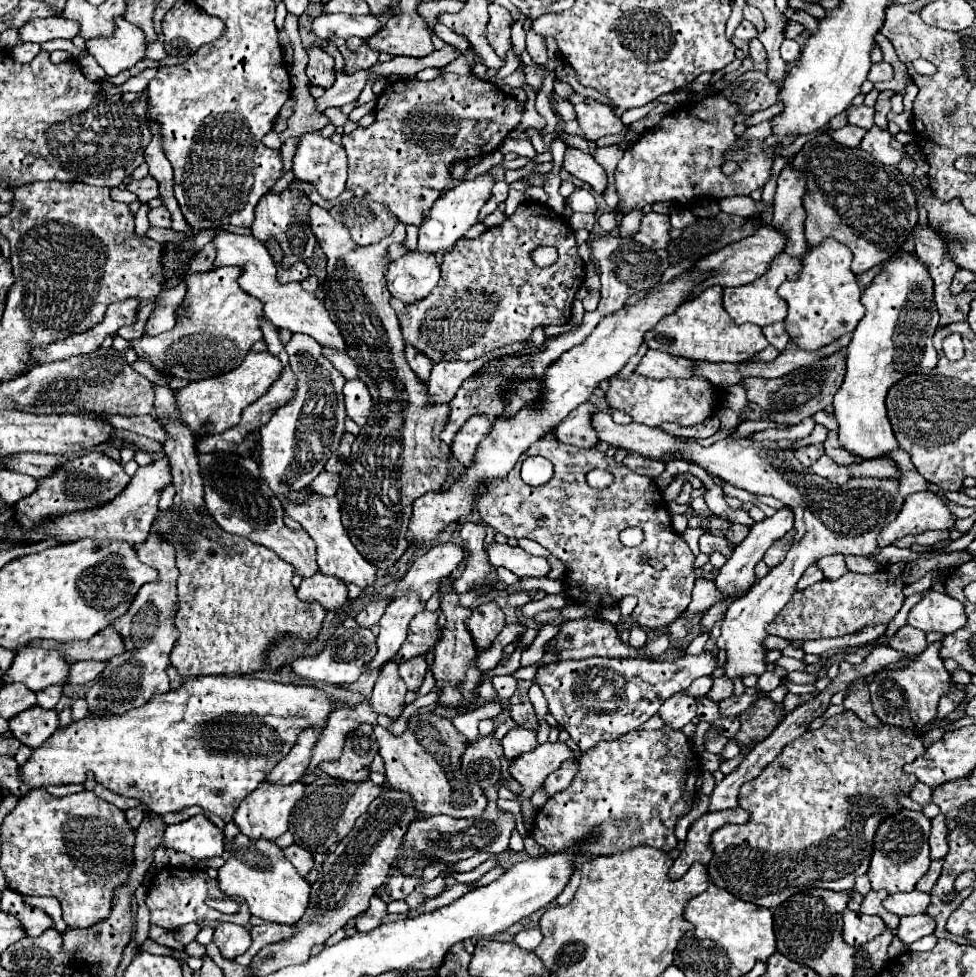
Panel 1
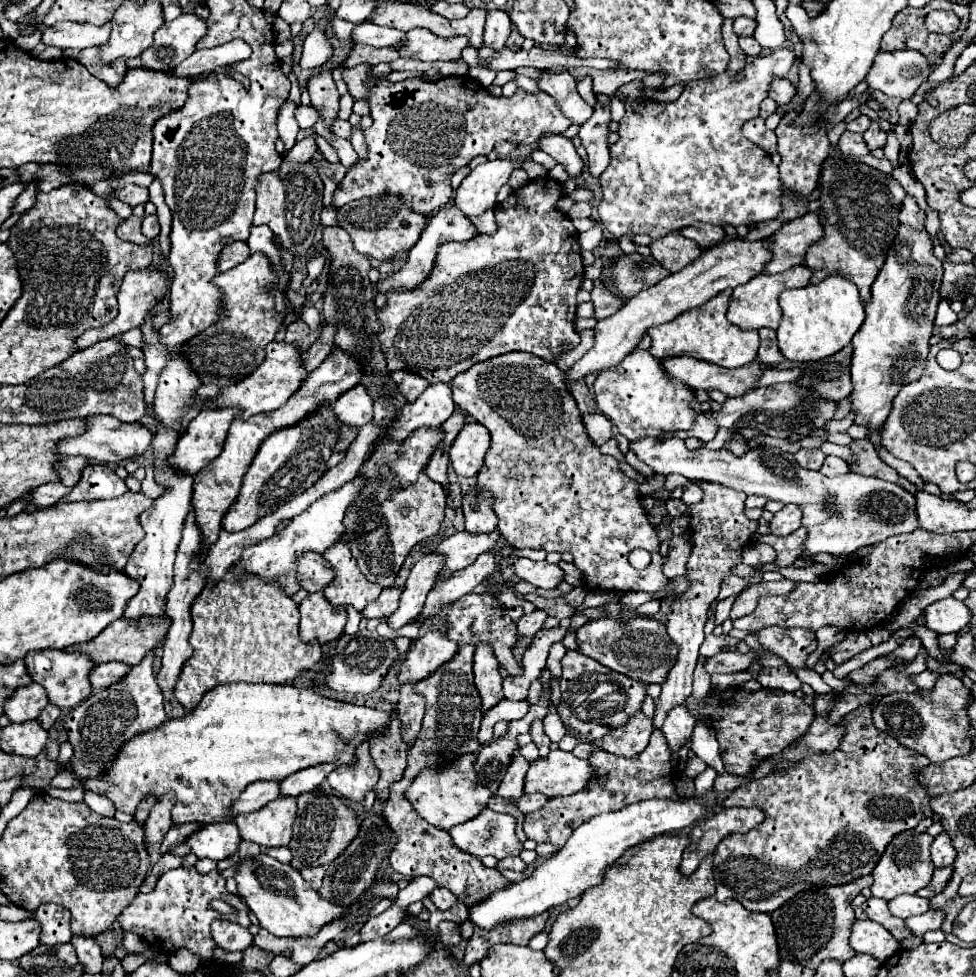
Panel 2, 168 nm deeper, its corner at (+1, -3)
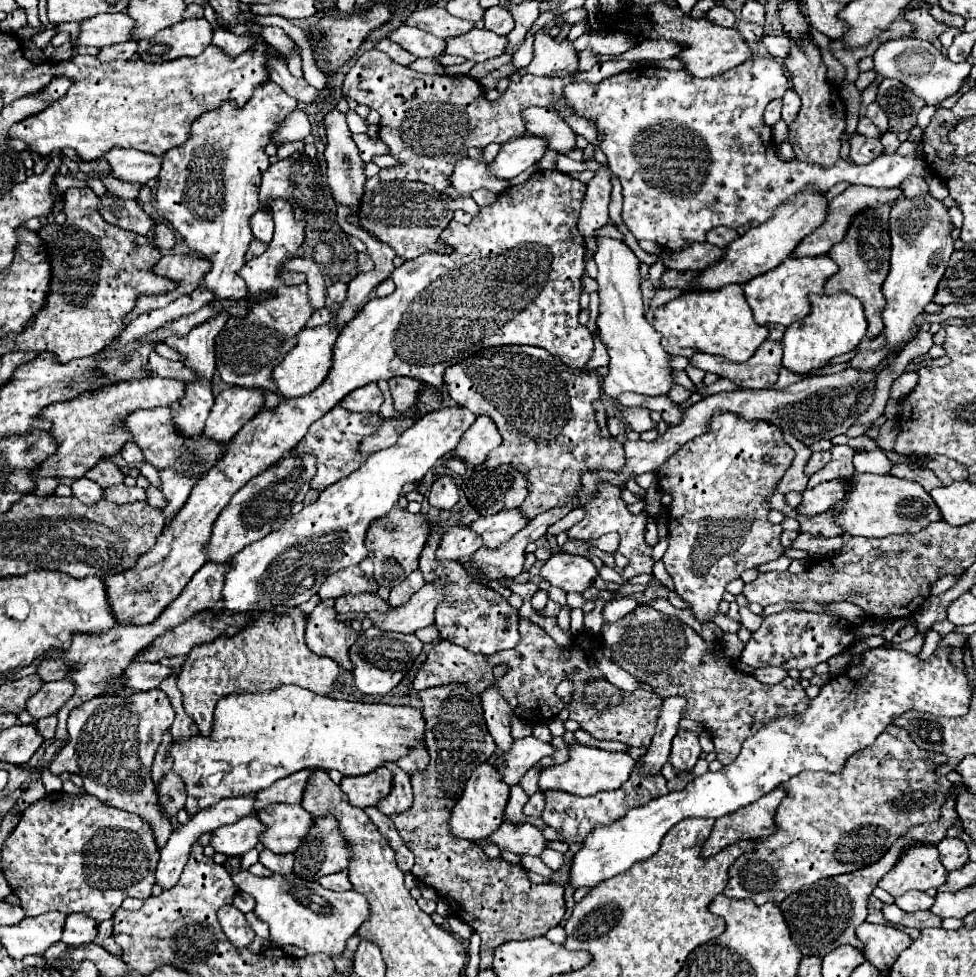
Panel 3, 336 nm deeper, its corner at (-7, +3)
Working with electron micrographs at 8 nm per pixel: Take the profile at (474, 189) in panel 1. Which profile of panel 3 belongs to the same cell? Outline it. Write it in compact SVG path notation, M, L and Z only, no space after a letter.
M524 134L522 138L510 140L502 146L500 154L492 162L492 174L504 180L510 180L530 168L532 164L540 162L544 152L548 150L546 138L538 138L532 134Z

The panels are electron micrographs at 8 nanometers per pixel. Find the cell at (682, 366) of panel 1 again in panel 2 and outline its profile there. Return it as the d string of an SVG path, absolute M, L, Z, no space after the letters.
M672 356L660 360L660 364L670 378L680 380L694 390L720 390L730 398L746 394L762 376L756 360L742 368L722 368L690 356Z

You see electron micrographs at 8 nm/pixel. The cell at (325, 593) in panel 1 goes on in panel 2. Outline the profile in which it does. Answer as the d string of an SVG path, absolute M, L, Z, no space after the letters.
M322 592L308 594L300 602L300 636L304 642L318 640L326 644L344 632L346 608L338 608L322 596Z

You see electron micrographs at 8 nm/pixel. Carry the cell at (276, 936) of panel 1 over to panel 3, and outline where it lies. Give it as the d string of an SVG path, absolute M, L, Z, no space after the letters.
M253 911L245 914L245 917L248 925L252 926L252 930L255 932L257 937L260 937L264 940L269 939L270 932L268 924L257 918Z

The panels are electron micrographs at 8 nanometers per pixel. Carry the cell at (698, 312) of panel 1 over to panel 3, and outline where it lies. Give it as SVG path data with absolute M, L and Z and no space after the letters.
M728 284L718 290L684 292L676 300L654 310L652 326L662 334L664 350L684 358L706 352L730 358L732 362L746 362L768 338L768 328L754 322L740 284Z

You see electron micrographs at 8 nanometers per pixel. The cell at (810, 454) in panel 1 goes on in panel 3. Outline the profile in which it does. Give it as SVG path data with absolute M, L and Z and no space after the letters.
M814 452L814 454L812 454L812 458L808 460L806 468L804 468L804 474L810 478L816 470L824 468L828 462L830 462L830 452Z

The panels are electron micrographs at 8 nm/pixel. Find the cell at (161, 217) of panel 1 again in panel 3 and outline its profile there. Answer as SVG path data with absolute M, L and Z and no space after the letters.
M156 224L152 244L154 244L158 250L170 250L170 248L176 244L174 230L172 230L170 226L166 226L166 224Z

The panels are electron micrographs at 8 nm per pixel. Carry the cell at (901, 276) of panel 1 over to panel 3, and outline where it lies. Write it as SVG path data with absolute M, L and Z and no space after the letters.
M930 192L918 198L902 198L894 202L890 210L890 274L882 286L886 308L882 312L884 334L888 346L898 346L914 338L914 320L922 316L924 306L932 302L936 286L948 268L948 260L954 252L952 236L954 224L948 216L948 208L936 200Z

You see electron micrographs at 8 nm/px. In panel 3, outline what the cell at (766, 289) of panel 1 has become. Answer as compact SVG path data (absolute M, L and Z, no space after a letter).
M788 258L774 270L760 274L758 278L744 284L746 300L752 308L756 324L782 324L790 326L810 314L810 294L824 294L826 278L838 272L838 264L832 258Z

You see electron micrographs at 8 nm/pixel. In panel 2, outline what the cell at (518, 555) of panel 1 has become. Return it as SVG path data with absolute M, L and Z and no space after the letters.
M516 558L512 566L518 578L544 590L556 588L558 582L564 578L564 572L558 568L558 564L550 564L550 562L534 562L528 558Z

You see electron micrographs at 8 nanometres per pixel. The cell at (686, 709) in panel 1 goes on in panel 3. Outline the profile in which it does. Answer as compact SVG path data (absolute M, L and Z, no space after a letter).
M680 730L672 740L672 752L668 762L672 764L676 774L692 774L700 754L702 754L702 748L698 744L698 736L694 732Z

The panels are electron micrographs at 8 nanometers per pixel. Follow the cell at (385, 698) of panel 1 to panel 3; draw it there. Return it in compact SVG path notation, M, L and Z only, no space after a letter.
M388 762L386 766L394 772L394 784L392 784L392 792L390 792L386 798L382 798L376 808L378 808L384 816L402 814L402 812L406 812L406 810L410 808L410 802L412 802L410 776L408 776L406 772L402 772L396 762Z

